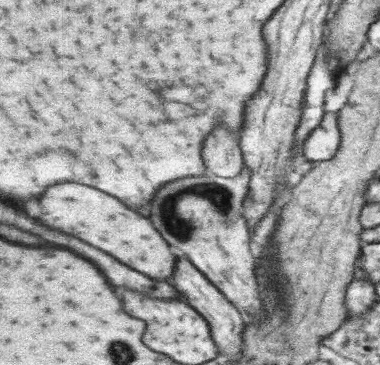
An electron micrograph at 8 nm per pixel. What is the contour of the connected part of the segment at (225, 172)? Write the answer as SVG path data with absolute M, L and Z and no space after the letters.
M215 129L205 141L205 163L215 176L237 177L246 166L244 149L241 147L239 133L229 129Z

